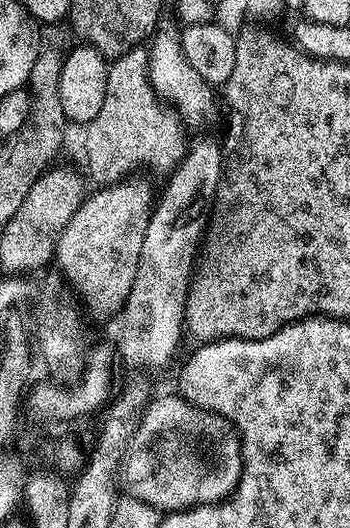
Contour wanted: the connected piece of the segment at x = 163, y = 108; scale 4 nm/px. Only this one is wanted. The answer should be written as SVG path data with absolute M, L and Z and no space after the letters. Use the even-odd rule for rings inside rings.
M137 47L129 49L124 55L113 58L112 64L106 70L106 94L104 95L104 103L100 106L100 111L96 115L96 119L92 119L84 127L86 133L86 165L90 168L88 177L91 182L95 181L95 186L101 187L104 185L115 185L117 181L123 180L135 172L137 165L146 165L151 161L158 169L166 169L165 171L173 170L174 166L186 156L188 152L188 140L186 141L186 133L182 130L184 125L183 118L178 116L178 110L174 105L167 103L160 96L157 89L154 87L154 82L150 79L150 51L146 47Z

